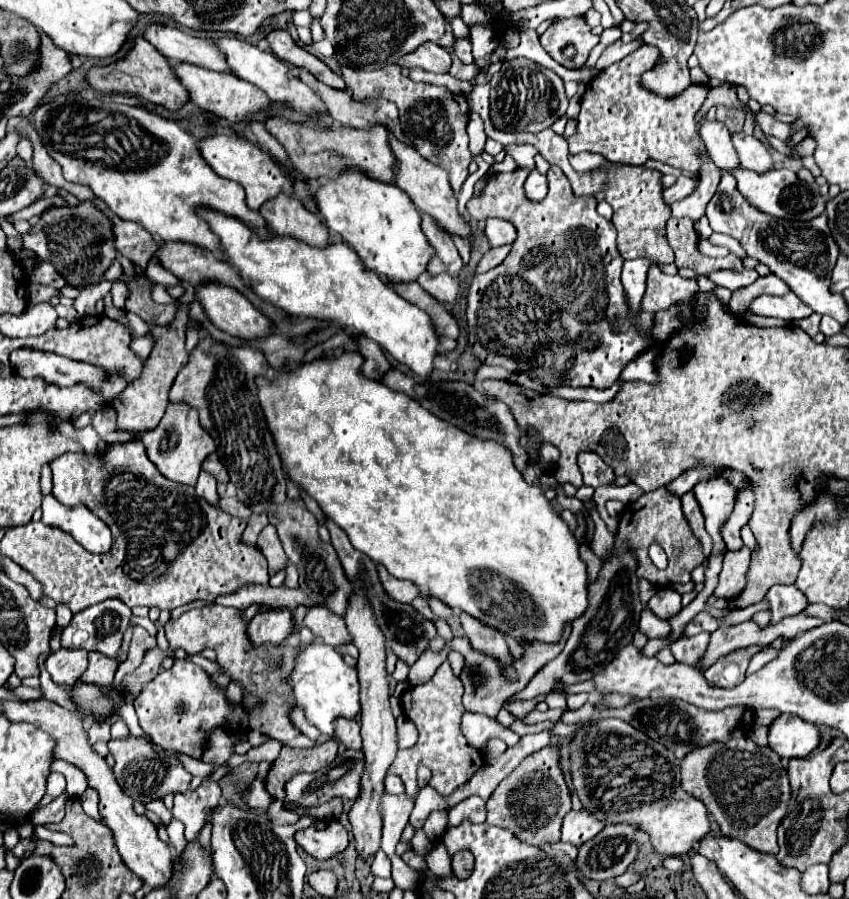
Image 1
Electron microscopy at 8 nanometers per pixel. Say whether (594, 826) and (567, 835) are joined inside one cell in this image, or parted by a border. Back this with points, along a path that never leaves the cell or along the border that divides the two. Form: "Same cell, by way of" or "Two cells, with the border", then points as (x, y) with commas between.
Same cell, by way of (592, 823)

